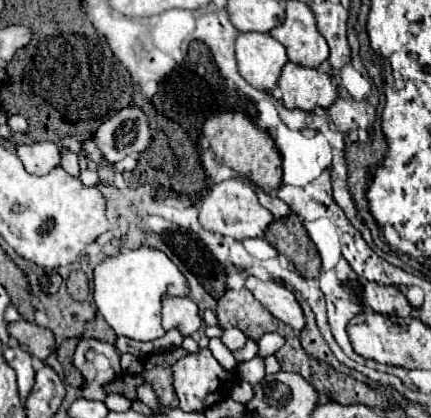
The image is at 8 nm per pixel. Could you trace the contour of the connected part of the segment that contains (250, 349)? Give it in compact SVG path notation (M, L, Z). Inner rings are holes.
M247 340L247 344L245 344L245 348L243 350L239 350L239 352L235 352L235 358L239 360L239 362L245 362L245 360L251 360L251 358L255 358L259 354L259 344L257 344L257 340Z

